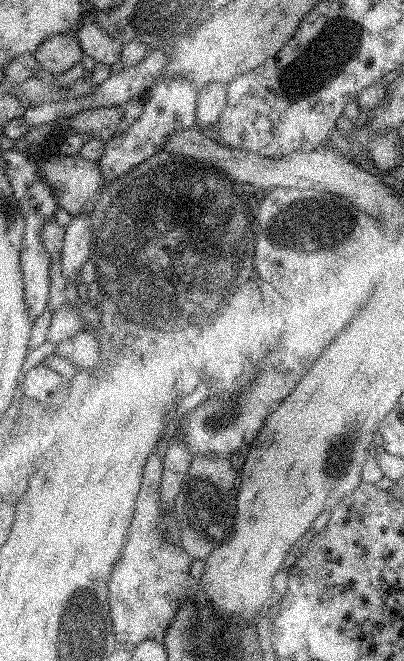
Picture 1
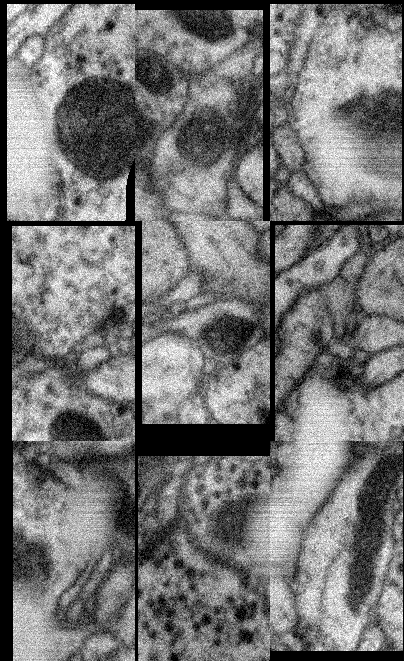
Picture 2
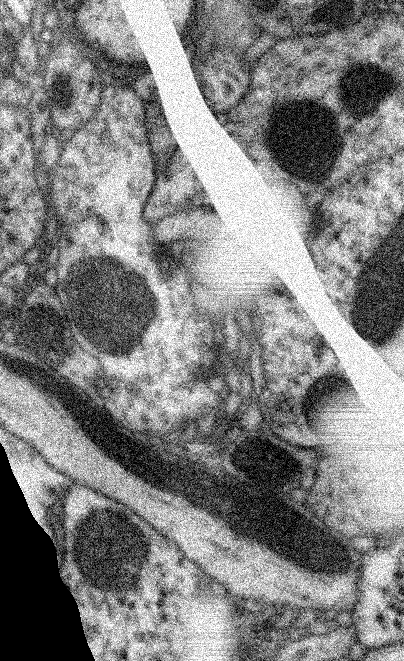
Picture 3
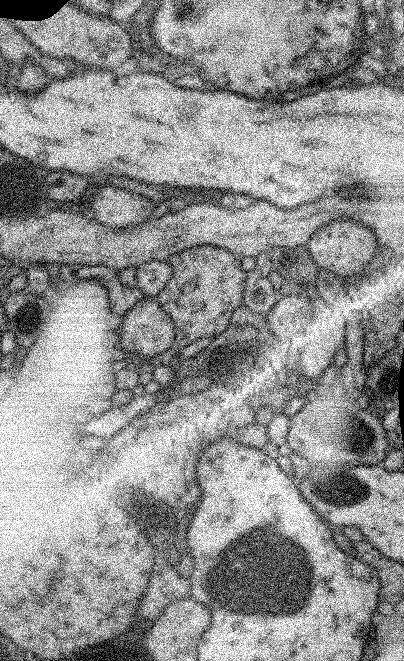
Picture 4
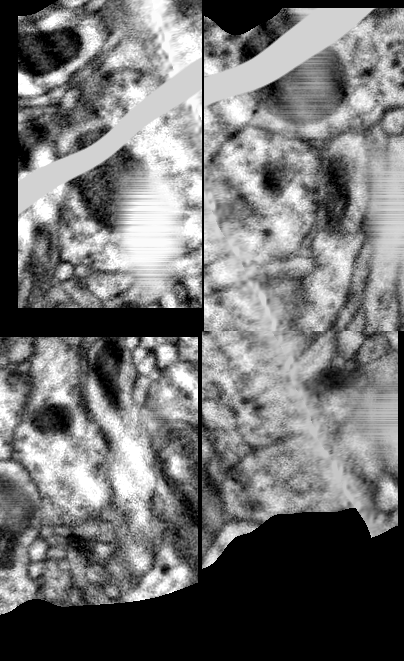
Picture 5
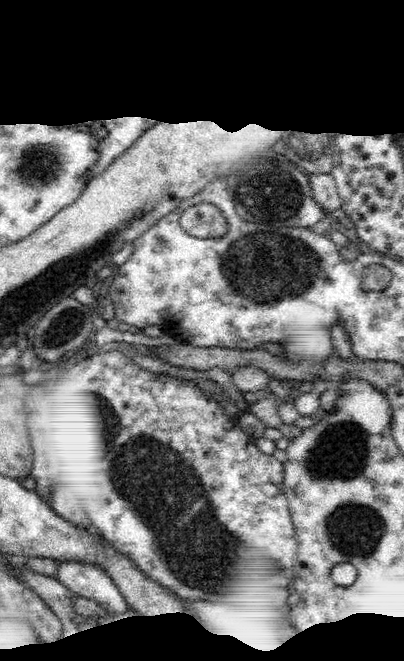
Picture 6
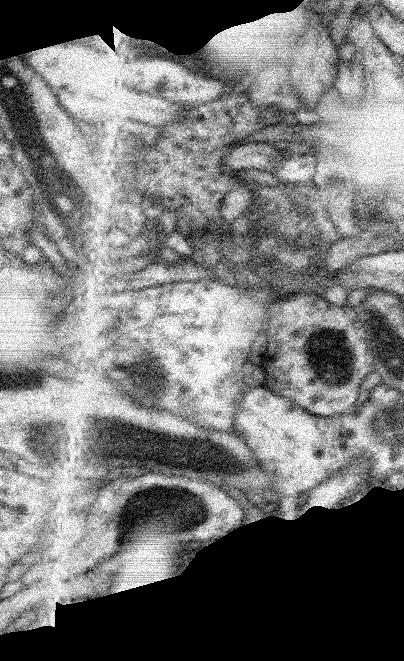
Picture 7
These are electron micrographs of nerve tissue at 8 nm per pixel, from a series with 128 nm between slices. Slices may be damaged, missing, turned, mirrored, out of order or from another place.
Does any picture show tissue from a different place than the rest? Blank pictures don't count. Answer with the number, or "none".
4

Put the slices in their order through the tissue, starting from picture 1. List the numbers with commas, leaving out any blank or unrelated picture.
1, 7, 5, 2, 3, 6

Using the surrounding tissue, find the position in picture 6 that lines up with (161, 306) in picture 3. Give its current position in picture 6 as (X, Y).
(247, 325)

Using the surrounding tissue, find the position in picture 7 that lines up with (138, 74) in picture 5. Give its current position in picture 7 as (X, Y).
(229, 446)

